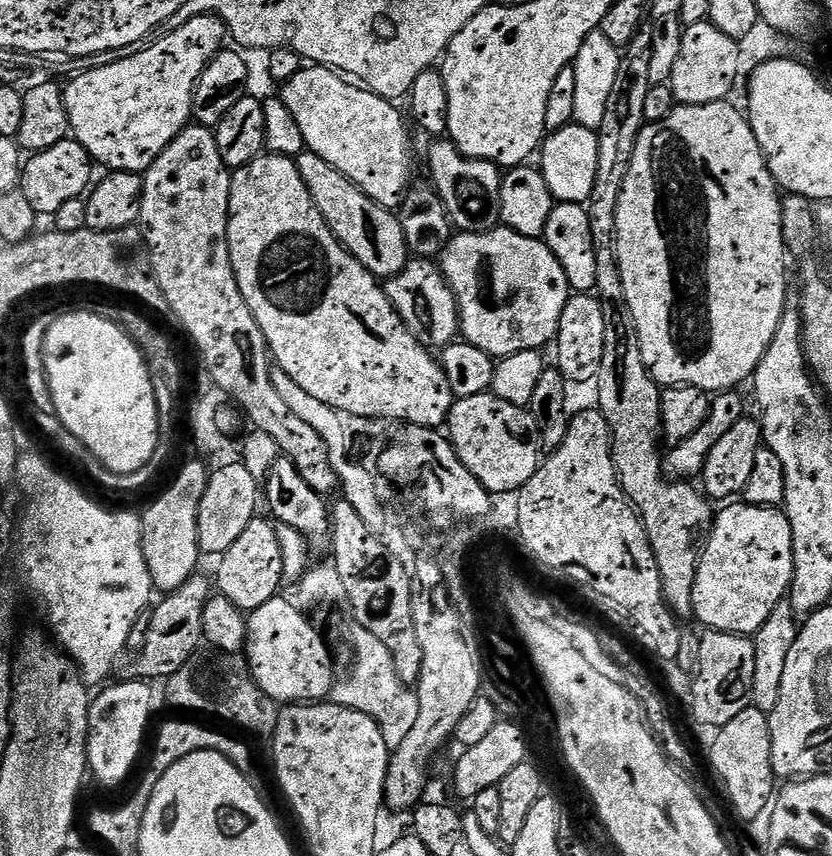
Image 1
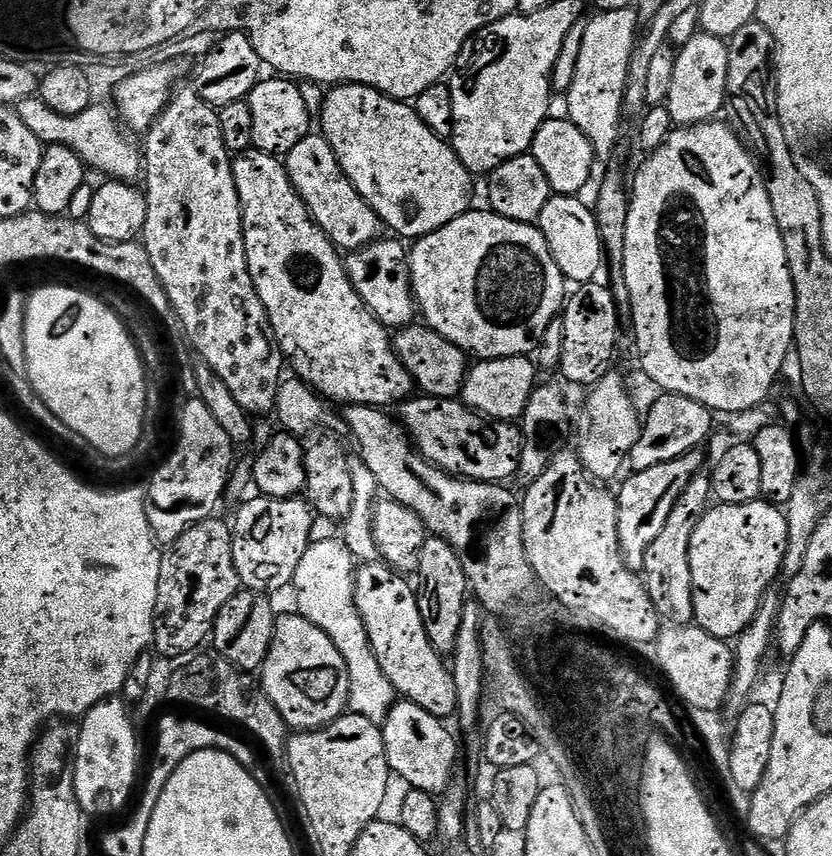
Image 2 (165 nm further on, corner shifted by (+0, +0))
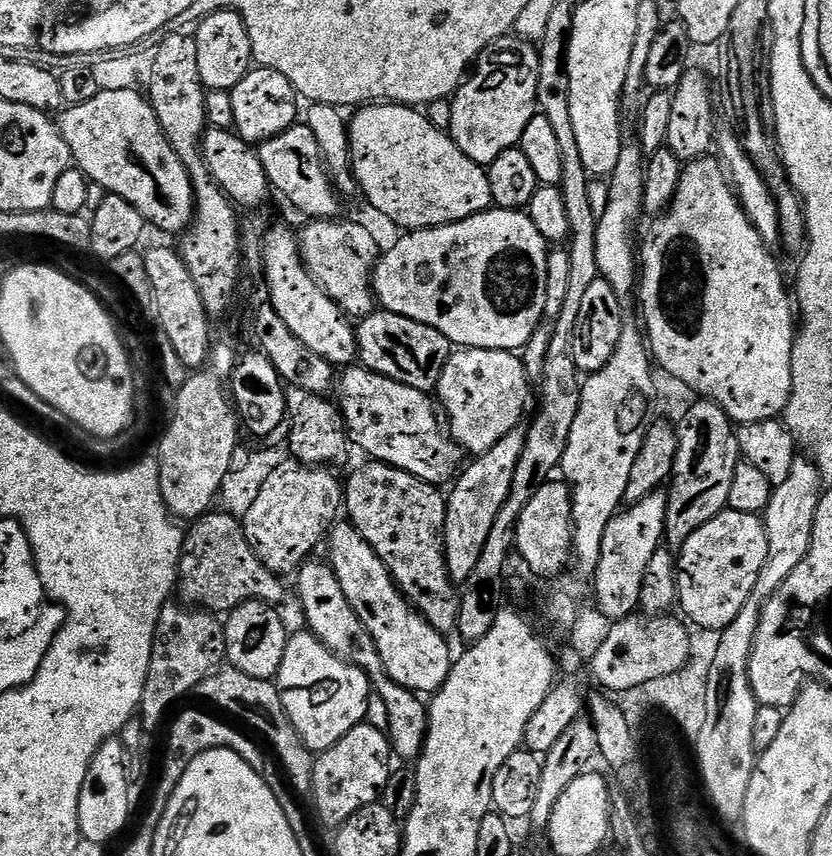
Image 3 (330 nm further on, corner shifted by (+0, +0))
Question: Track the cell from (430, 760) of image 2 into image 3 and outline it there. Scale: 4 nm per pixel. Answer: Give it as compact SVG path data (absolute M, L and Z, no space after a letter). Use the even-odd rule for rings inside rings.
M315 560L305 561L304 564L297 569L296 572L296 597L299 599L305 612L307 629L312 635L318 637L326 647L331 649L336 656L342 658L347 664L354 665L356 668L364 670L364 673L368 676L368 680L372 683L373 691L380 697L386 705L388 711L388 729L386 735L389 739L389 744L392 746L393 753L400 759L400 757L406 759L403 761L408 762L408 759L414 760L419 757L423 752L425 734L428 730L428 712L427 705L421 700L415 693L406 690L404 687L400 687L394 682L388 675L384 673L384 667L382 666L381 655L378 654L377 647L374 645L374 640L370 637L369 632L361 624L361 620L354 614L354 610L351 610L350 604L346 600L346 596L342 591L341 586L338 585L337 576L333 573L330 564L325 561L314 562Z

